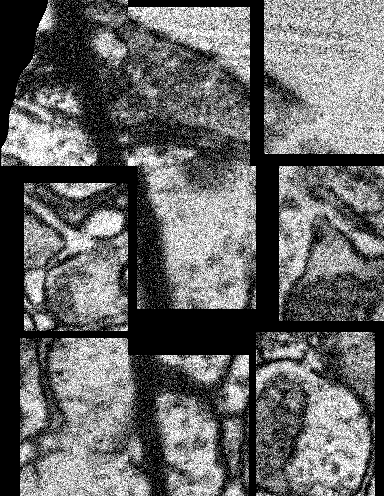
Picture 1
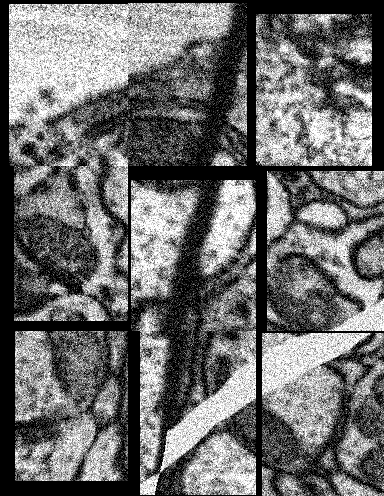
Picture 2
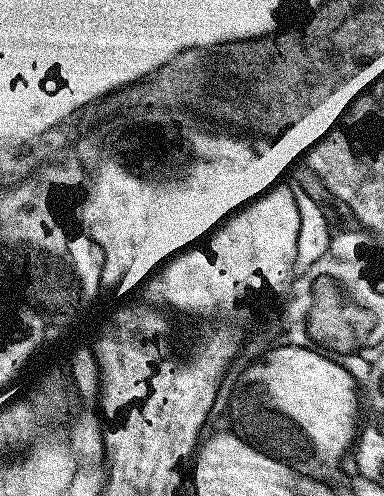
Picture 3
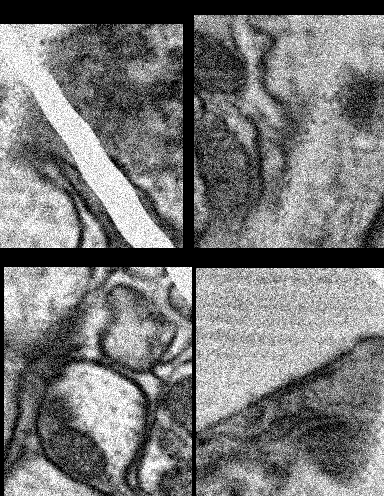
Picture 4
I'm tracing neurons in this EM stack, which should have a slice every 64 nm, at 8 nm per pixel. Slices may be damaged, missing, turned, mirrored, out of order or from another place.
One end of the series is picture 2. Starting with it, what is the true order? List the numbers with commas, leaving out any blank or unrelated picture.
2, 3, 4, 1

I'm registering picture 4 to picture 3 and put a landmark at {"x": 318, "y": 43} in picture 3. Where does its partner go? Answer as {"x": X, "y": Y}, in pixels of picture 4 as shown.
{"x": 128, "y": 40}

